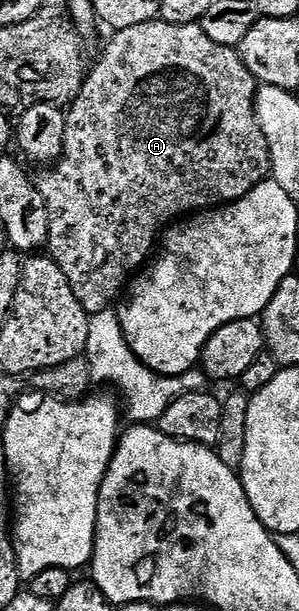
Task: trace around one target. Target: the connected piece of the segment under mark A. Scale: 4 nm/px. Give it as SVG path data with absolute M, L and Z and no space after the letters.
M154 19L147 23L139 23L135 27L118 29L112 36L113 38L106 43L101 58L94 65L92 62L91 68L85 74L85 80L81 83L80 91L68 106L65 114L67 131L63 135L63 151L60 159L52 167L46 168L42 172L45 174L41 178L37 177L35 181L37 189L46 200L47 215L50 216L48 252L53 262L63 271L63 275L67 275L71 283L71 291L75 291L75 299L79 299L85 312L90 315L108 310L113 305L112 301L117 296L118 298L122 296L130 278L150 260L166 227L186 215L196 215L204 210L216 209L243 199L247 191L251 191L260 181L270 176L273 168L267 139L257 122L259 82L253 78L251 71L247 71L237 49L223 47L223 43L215 43L199 23L176 25Z

